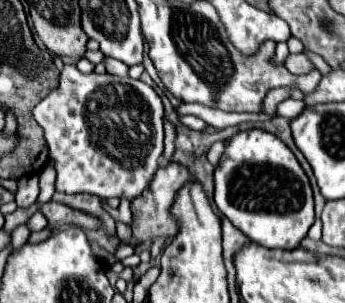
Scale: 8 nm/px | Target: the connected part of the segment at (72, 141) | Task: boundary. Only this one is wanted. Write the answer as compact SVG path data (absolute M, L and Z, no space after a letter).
M64 66L58 88L54 88L38 106L32 110L34 120L44 128L44 136L54 160L58 178L56 190L66 194L94 194L100 198L136 198L146 190L160 168L160 156L164 152L164 130L162 130L162 100L148 84L132 78L120 78L112 74L82 74L76 66Z

